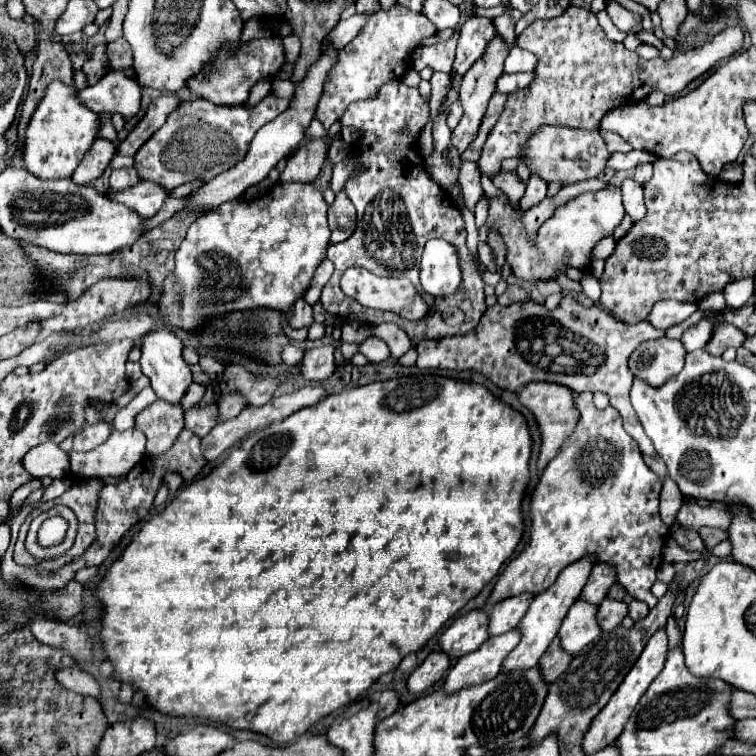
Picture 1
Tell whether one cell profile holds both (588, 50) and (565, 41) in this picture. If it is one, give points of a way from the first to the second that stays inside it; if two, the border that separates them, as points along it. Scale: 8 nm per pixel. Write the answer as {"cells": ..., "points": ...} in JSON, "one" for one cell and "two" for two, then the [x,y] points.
{"cells":"one","points":[[576,49]]}

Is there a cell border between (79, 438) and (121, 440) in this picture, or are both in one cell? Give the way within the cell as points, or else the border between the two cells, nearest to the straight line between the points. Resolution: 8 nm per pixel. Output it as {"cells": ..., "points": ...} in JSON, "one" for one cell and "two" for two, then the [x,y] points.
{"cells":"two","points":[[74,450],[87,451],[95,449],[110,437],[113,430]]}

